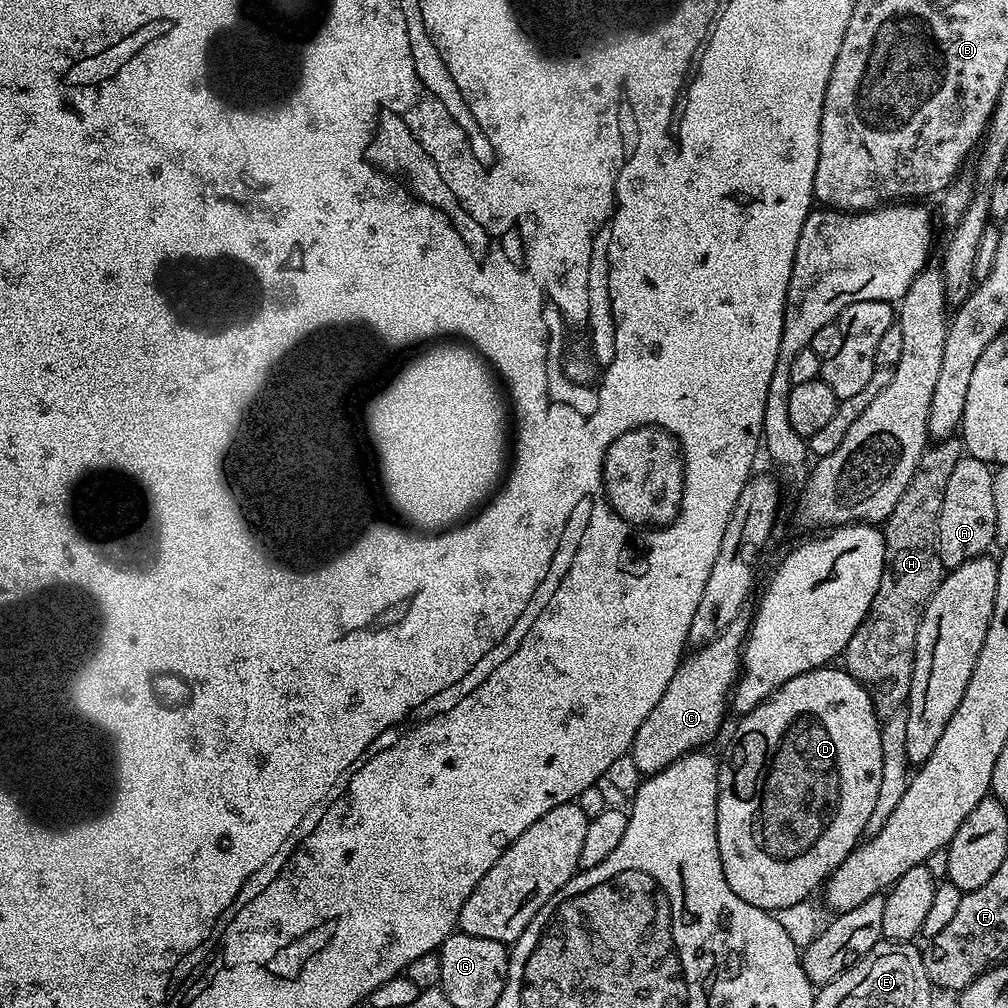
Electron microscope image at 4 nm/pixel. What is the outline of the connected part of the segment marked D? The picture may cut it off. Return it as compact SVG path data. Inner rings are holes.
M825 666L823 668L815 668L806 674L798 674L794 678L790 678L790 682L786 682L774 694L770 694L756 708L751 708L739 717L740 721L736 724L736 729L732 732L732 741L728 744L728 749L724 752L724 760L719 761L718 767L718 798L716 799L716 837L718 838L718 854L722 858L722 874L726 874L726 882L730 882L730 890L734 890L734 894L738 894L738 898L742 898L742 902L750 902L750 906L758 906L762 910L770 913L777 913L786 906L792 906L794 903L800 903L812 896L811 892L821 887L827 881L828 876L834 869L842 863L854 849L856 845L861 843L864 831L866 830L866 822L869 821L870 814L873 813L874 802L877 801L878 788L882 779L882 743L880 737L880 729L882 725L881 717L877 716L872 699L869 698L868 692L864 689L864 685L858 683L850 673L840 666Z

